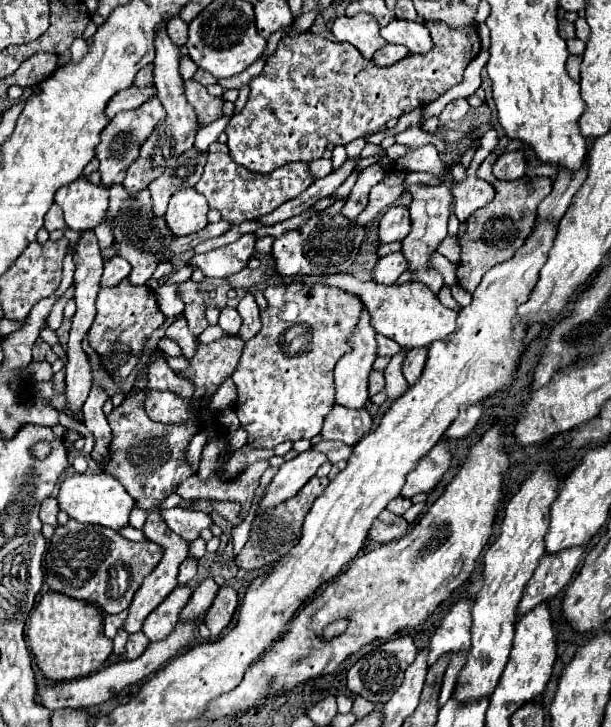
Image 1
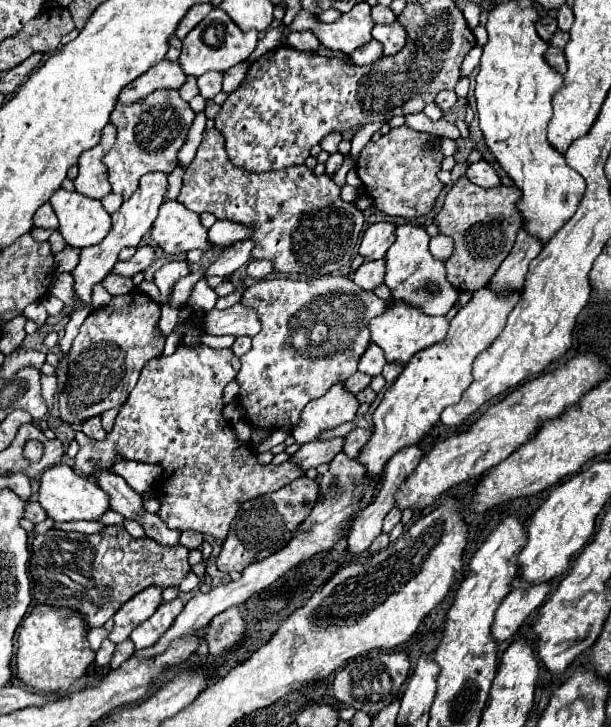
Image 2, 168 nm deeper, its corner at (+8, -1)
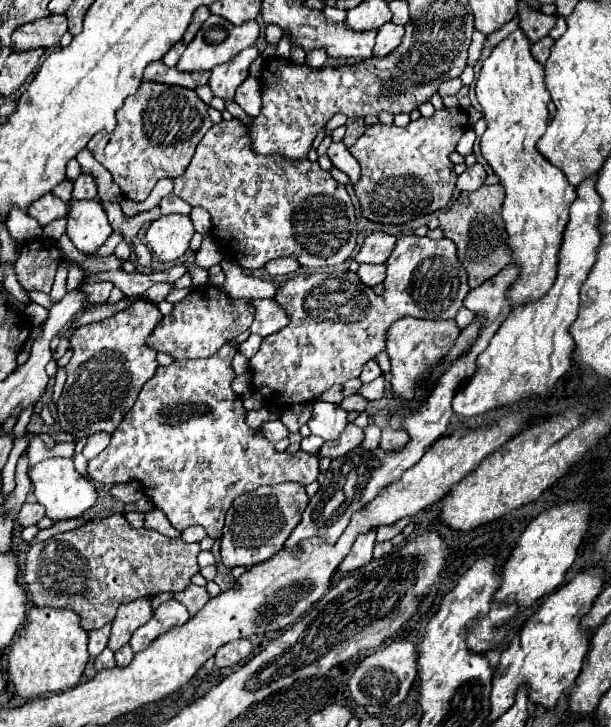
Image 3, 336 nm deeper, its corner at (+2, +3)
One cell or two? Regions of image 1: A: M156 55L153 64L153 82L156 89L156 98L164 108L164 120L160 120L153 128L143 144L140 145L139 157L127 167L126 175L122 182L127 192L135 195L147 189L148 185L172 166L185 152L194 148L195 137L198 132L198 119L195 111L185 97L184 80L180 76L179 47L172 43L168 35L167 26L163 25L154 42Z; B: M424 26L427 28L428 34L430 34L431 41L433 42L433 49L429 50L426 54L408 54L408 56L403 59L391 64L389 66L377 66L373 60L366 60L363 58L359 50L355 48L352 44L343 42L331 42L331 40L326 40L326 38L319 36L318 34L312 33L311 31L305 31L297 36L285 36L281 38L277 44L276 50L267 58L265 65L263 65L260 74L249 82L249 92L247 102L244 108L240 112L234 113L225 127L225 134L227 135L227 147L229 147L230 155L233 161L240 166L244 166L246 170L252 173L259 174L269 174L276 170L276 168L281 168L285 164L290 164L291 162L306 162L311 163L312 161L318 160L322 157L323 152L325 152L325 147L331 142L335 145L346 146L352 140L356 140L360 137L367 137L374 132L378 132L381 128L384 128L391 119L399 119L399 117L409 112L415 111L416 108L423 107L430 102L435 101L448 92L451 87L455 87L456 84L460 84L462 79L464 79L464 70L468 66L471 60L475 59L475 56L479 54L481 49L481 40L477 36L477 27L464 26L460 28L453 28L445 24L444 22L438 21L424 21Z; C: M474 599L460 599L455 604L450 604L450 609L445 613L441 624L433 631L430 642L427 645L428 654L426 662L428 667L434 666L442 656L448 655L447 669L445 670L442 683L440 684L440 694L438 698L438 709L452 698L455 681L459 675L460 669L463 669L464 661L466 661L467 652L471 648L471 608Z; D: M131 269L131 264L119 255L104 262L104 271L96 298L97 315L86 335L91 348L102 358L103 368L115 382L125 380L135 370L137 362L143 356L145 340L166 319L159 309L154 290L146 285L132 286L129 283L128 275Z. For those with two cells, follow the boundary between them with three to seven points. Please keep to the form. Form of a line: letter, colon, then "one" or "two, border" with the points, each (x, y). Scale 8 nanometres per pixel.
A: one
B: one
C: one
D: two, border (127, 277), (125, 276), (112, 287), (100, 289)

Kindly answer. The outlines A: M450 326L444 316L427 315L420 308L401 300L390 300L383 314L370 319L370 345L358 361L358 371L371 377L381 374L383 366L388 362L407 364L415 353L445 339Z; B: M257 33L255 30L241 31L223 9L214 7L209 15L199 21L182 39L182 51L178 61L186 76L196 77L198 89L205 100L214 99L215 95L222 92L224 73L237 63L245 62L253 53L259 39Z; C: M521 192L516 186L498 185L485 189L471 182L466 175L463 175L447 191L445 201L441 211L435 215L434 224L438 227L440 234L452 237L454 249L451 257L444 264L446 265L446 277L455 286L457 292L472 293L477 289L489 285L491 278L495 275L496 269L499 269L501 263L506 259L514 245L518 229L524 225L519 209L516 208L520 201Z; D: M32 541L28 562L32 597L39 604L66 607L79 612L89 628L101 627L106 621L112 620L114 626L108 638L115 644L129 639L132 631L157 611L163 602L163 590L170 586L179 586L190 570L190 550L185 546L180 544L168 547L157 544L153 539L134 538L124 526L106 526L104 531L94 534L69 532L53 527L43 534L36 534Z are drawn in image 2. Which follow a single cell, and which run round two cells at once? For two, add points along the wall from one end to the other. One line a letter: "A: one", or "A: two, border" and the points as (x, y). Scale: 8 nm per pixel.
A: two, border (370, 342), (376, 344), (383, 351), (384, 357), (388, 361)
B: two, border (223, 73), (220, 71), (208, 71), (196, 78)
C: one
D: two, border (163, 589), (158, 585), (152, 584), (142, 588), (114, 613), (112, 619)

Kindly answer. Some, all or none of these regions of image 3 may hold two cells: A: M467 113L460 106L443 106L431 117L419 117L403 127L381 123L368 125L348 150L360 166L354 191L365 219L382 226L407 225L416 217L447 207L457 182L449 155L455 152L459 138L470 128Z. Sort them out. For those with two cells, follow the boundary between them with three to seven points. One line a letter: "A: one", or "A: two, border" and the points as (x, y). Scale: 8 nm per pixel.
A: one

